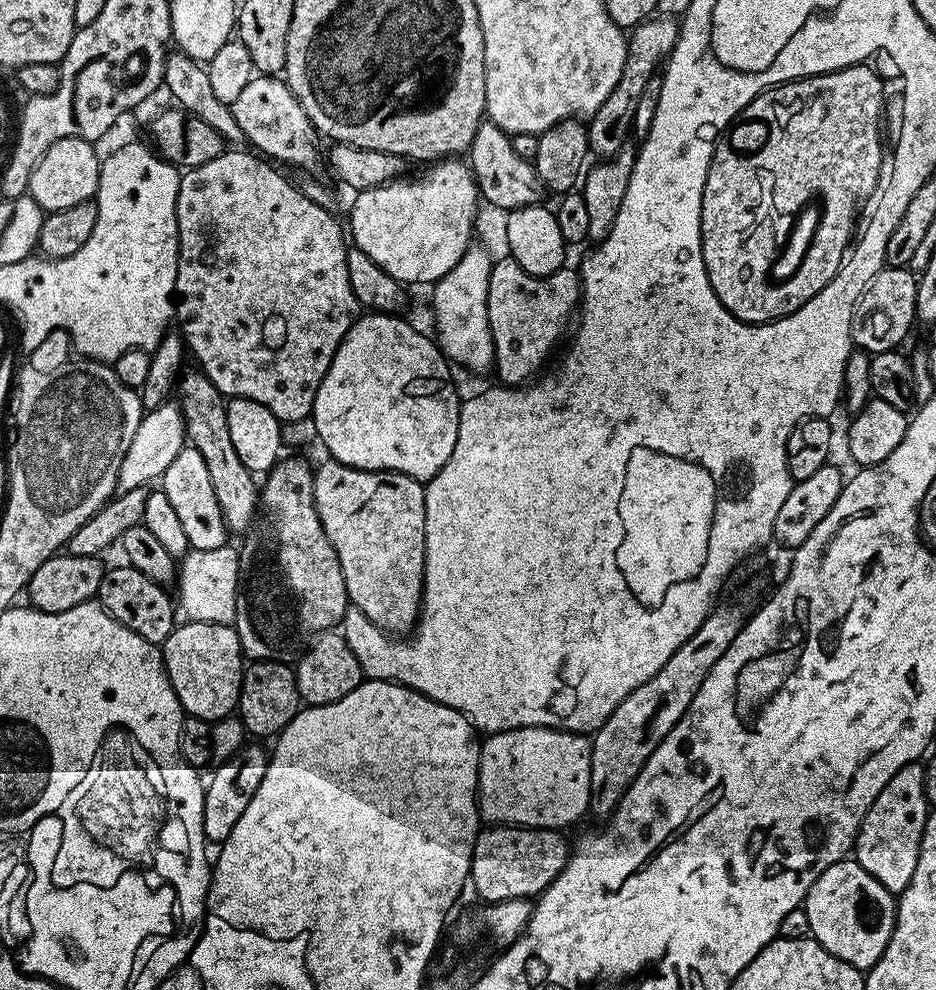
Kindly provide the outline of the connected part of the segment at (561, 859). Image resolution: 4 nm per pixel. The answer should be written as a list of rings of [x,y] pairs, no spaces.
[[[492,826],[489,832],[481,831],[472,851],[470,888],[484,899],[485,905],[501,904],[507,900],[526,900],[544,892],[558,878],[570,855],[570,840],[563,831],[555,828],[521,828],[519,826]]]

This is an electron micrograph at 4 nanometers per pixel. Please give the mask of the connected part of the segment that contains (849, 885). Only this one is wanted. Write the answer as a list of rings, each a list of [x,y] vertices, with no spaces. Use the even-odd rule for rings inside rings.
[[[845,858],[822,870],[822,874],[818,874],[818,878],[810,886],[802,907],[806,918],[810,918],[811,939],[817,940],[842,962],[861,970],[872,968],[874,962],[882,958],[882,950],[886,950],[886,942],[890,942],[890,934],[896,921],[896,900],[893,893],[888,892],[886,886],[878,882],[878,878],[866,874],[866,870],[862,870],[855,858]]]

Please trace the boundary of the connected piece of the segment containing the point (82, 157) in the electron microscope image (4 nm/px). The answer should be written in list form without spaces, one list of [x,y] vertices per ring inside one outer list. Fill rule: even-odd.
[[[78,137],[62,138],[42,154],[38,166],[30,174],[27,195],[38,202],[45,213],[66,210],[70,206],[78,206],[78,202],[92,200],[100,181],[101,157],[96,157],[93,141],[80,140]]]

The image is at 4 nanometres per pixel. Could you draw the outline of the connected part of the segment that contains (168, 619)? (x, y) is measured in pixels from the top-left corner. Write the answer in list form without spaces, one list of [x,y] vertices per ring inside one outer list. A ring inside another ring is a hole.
[[[127,562],[121,565],[121,568],[109,567],[105,571],[100,583],[98,602],[115,620],[122,622],[122,626],[134,630],[134,634],[146,638],[146,642],[161,646],[178,624],[177,605],[173,597],[172,600],[168,597],[169,591],[164,586],[154,583],[146,574],[134,570]]]

